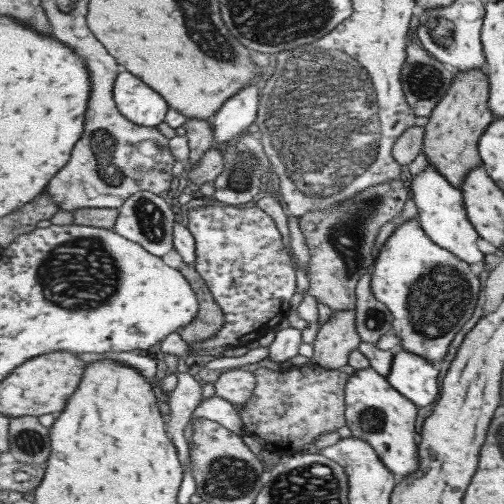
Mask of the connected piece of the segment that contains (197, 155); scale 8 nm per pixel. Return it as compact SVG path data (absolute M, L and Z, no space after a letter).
M189 118L186 125L186 135L189 138L190 163L188 168L199 166L203 155L214 147L213 143L213 125L212 120L201 120L201 118Z

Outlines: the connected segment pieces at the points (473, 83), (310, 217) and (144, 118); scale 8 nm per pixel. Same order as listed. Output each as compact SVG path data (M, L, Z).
M477 68L455 72L449 88L433 106L424 125L422 154L453 188L459 189L465 174L482 165L478 156L477 140L493 118L487 108L488 86L486 74Z
M400 179L389 180L385 184L377 184L361 191L352 199L341 202L339 206L300 213L299 228L310 254L305 271L307 294L313 296L316 302L325 304L331 311L343 312L354 308L354 288L359 275L374 261L370 251L374 247L379 229L397 216L409 199L411 191L408 186Z
M121 72L114 96L120 111L135 124L155 127L166 122L170 109L168 101L152 85L145 84L131 72Z

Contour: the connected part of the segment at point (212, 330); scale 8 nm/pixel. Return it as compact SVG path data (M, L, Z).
M182 262L179 269L184 273L189 283L192 284L193 291L196 292L200 301L200 311L197 312L197 318L181 328L178 333L188 343L201 343L208 341L209 338L217 336L225 324L225 311L217 303L211 289L205 282L204 277L197 272L196 267L189 266L187 262Z

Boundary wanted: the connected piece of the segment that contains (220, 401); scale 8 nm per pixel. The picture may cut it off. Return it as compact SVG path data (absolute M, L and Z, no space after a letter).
M217 394L197 406L197 410L191 414L191 420L199 417L214 420L215 423L225 426L237 435L245 434L243 419L235 406Z

